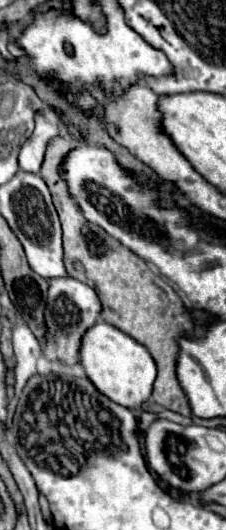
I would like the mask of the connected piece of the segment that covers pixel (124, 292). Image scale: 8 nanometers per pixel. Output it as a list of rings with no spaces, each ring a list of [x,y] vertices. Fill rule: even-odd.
[[[63,136],[51,138],[47,144],[45,162],[41,166],[41,176],[51,190],[53,204],[63,224],[63,248],[65,248],[67,272],[69,276],[91,286],[99,294],[103,302],[103,312],[101,312],[103,322],[119,328],[121,332],[129,334],[131,338],[135,338],[137,342],[149,348],[159,368],[153,400],[173,412],[191,416],[191,406],[183,388],[179,386],[175,366],[179,356],[179,338],[195,334],[193,322],[185,310],[181,296],[173,292],[173,288],[167,284],[165,278],[159,278],[159,274],[155,274],[145,260],[141,260],[119,240],[103,232],[103,228],[99,228],[97,224],[91,224],[83,216],[83,212],[79,212],[79,206],[75,204],[75,200],[71,200],[67,192],[67,182],[61,178],[63,172],[59,172],[59,164],[63,164],[63,156],[67,156],[67,152],[71,152],[71,148],[75,146],[77,144],[69,138]]]

